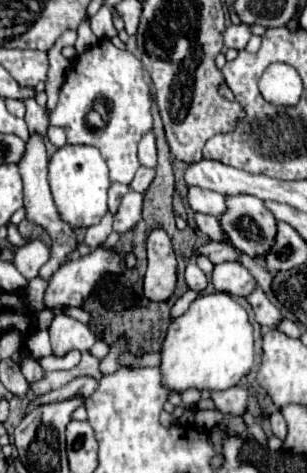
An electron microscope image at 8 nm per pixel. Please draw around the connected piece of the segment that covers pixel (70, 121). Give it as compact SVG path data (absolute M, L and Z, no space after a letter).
M101 40L101 44L89 48L85 54L80 54L71 66L69 78L67 74L59 90L59 102L55 112L51 114L51 124L65 130L69 144L87 144L99 148L101 156L109 166L111 182L129 184L139 168L137 144L153 128L149 98L151 98L151 82L147 80L141 62L131 52L115 48L111 40Z

